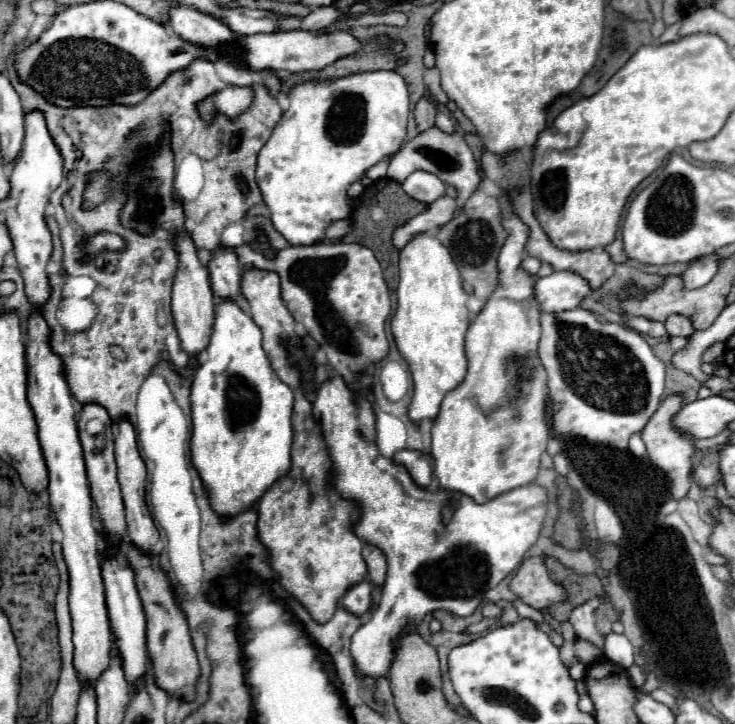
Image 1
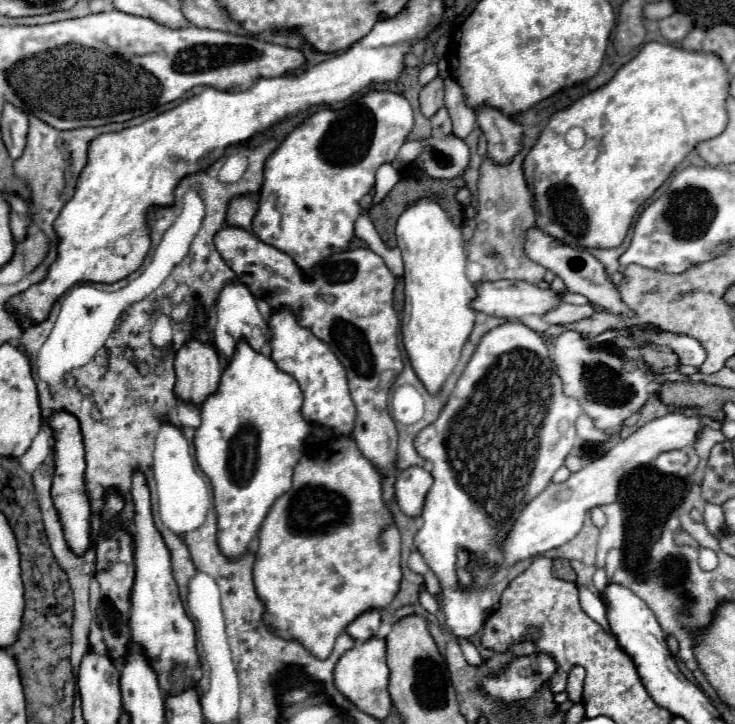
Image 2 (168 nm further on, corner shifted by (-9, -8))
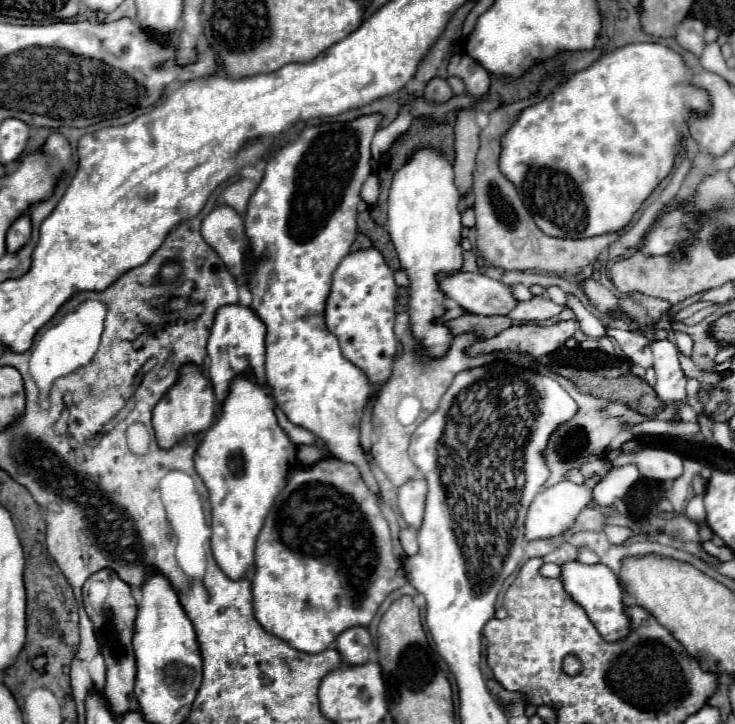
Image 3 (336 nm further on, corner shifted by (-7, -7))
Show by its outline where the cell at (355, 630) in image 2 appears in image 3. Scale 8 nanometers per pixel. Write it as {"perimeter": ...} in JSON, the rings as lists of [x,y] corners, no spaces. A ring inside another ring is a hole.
{"perimeter":[[[351,627],[343,631],[335,643],[343,661],[349,665],[365,663],[369,659],[369,645],[371,645],[371,633],[367,627]]]}

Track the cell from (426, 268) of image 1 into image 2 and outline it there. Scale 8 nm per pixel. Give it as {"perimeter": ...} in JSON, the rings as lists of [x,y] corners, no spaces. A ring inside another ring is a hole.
{"perimeter":[[[423,194],[421,198],[409,202],[405,206],[405,210],[399,214],[397,218],[397,228],[395,228],[395,236],[397,236],[397,248],[403,252],[403,262],[405,262],[405,308],[403,308],[403,318],[401,318],[401,334],[403,334],[403,344],[405,344],[405,350],[407,350],[407,356],[411,360],[411,366],[415,370],[415,374],[419,376],[419,380],[425,384],[425,388],[433,394],[433,392],[439,392],[443,386],[445,386],[445,380],[449,378],[449,374],[457,368],[457,362],[459,362],[459,356],[461,356],[461,350],[471,334],[471,330],[476,322],[485,322],[488,318],[485,318],[485,314],[478,313],[469,308],[469,300],[473,300],[473,288],[479,284],[479,282],[495,281],[495,280],[483,280],[483,266],[473,262],[473,260],[468,260],[467,264],[467,254],[465,254],[465,240],[463,240],[463,234],[461,234],[461,226],[453,224],[449,212],[441,206],[441,202],[433,196],[433,194]]]}

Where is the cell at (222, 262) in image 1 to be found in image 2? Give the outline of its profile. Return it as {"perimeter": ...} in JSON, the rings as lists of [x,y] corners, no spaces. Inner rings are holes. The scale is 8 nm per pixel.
{"perimeter":[[[229,282],[223,290],[221,296],[217,300],[217,324],[215,324],[215,350],[219,352],[219,356],[223,356],[225,360],[233,358],[235,346],[239,340],[245,340],[253,350],[261,352],[263,344],[269,338],[269,326],[263,320],[257,304],[255,304],[255,296],[249,292],[249,288],[245,288],[245,284],[241,282]]]}

